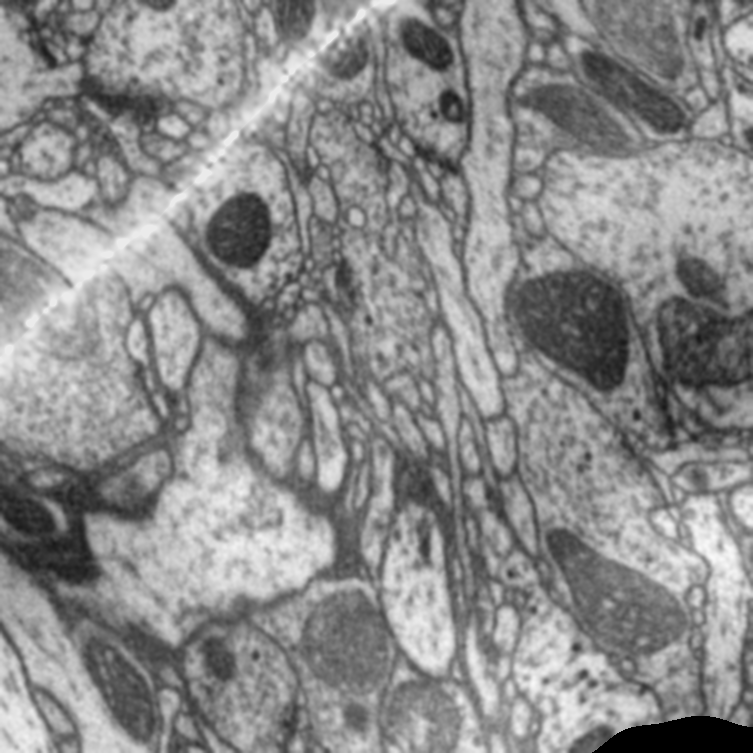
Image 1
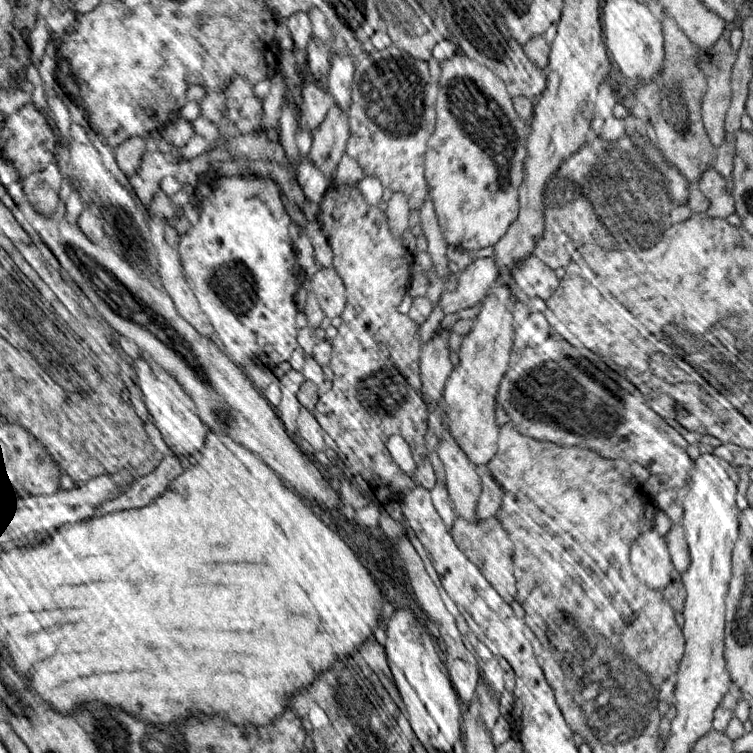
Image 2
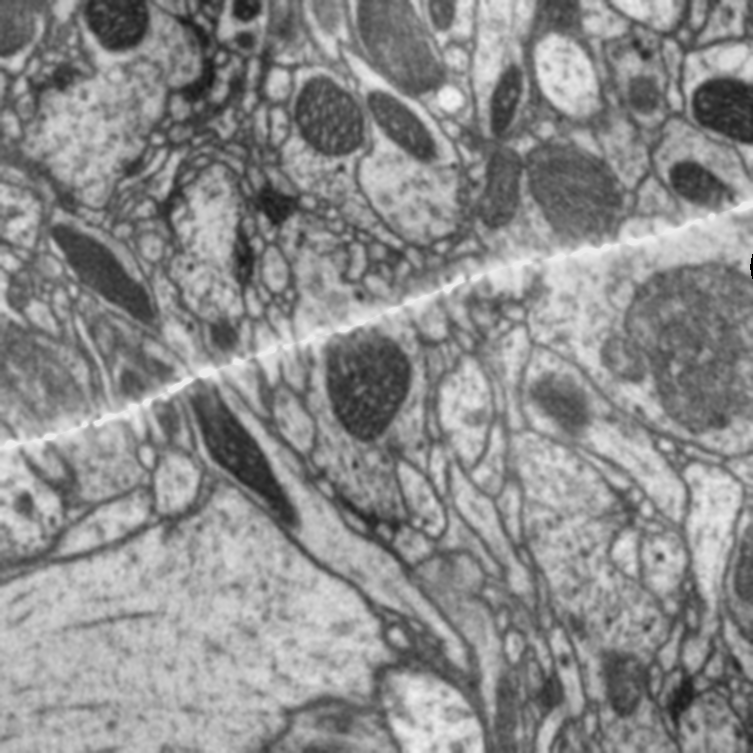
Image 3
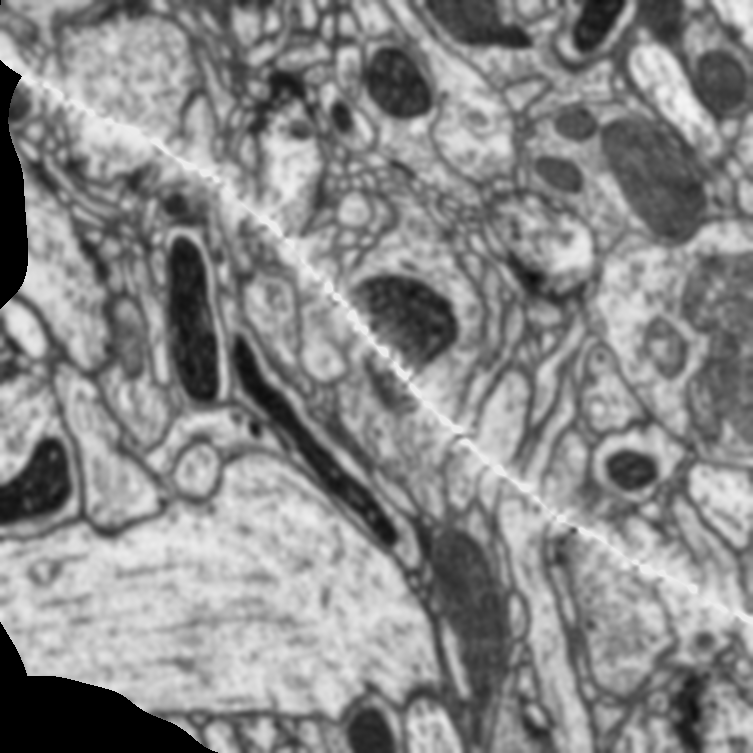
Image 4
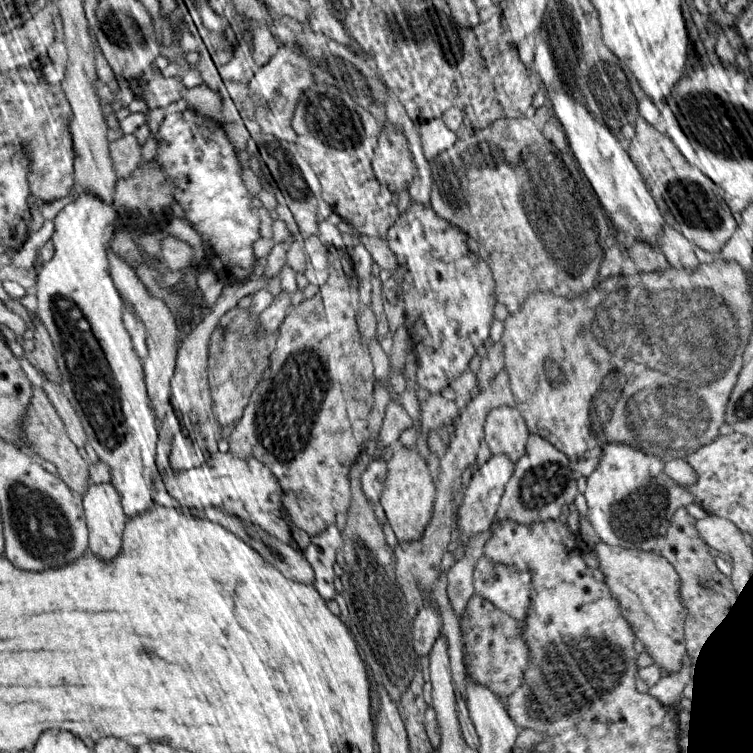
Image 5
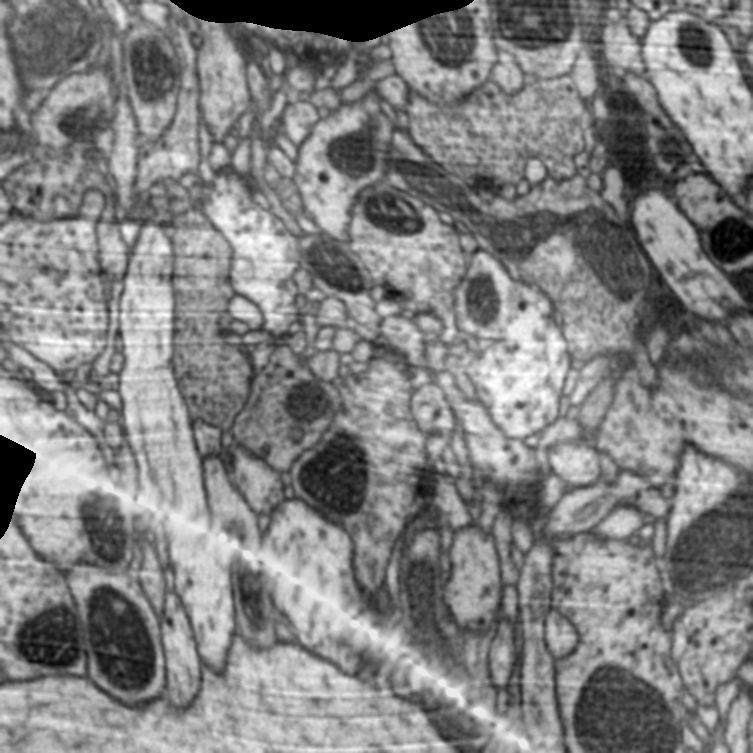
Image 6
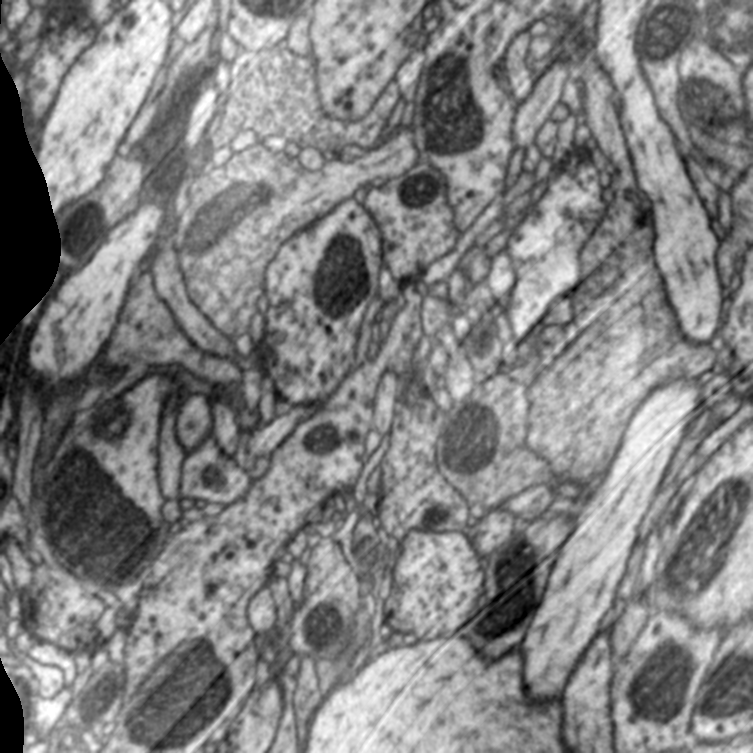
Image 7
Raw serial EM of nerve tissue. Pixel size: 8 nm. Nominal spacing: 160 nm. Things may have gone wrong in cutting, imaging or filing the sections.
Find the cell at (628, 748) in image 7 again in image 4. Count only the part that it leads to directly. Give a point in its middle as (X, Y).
(116, 492)

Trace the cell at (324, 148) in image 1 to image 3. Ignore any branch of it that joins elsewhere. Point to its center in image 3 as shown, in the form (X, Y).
(368, 397)

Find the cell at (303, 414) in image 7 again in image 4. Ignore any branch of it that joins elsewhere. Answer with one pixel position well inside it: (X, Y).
(605, 402)

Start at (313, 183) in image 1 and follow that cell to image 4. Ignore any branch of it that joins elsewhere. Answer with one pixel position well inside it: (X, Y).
(353, 213)

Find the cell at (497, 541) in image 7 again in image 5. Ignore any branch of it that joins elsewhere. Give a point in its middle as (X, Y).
(189, 390)

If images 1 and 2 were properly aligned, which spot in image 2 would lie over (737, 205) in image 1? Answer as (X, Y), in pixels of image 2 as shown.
(728, 285)

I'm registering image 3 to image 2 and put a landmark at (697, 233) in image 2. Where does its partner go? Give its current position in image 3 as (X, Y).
(634, 222)

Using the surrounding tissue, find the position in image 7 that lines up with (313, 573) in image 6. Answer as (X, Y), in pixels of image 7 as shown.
(448, 573)

